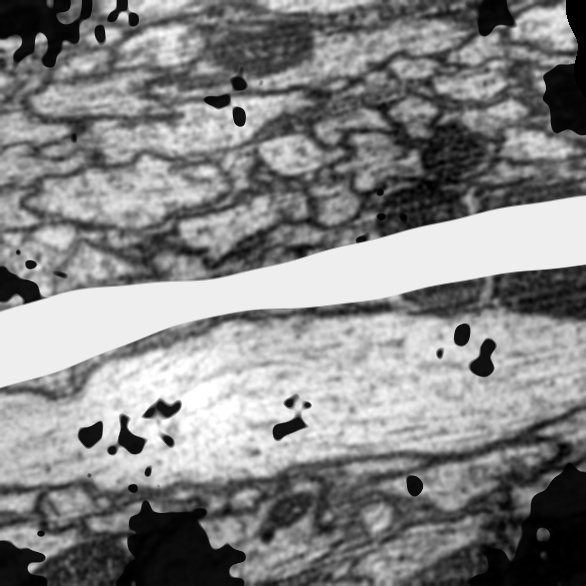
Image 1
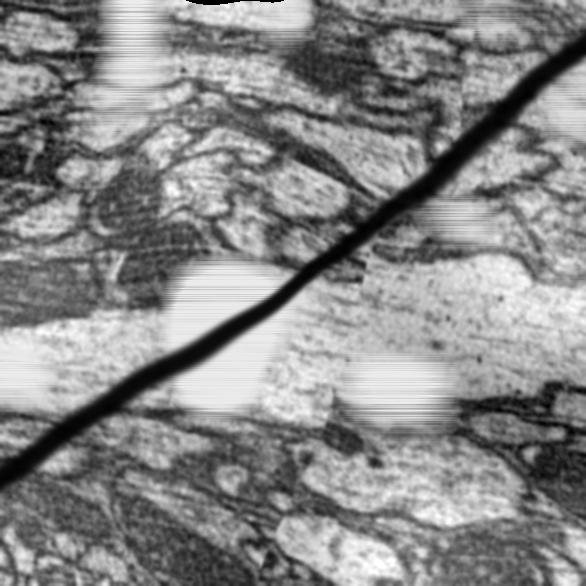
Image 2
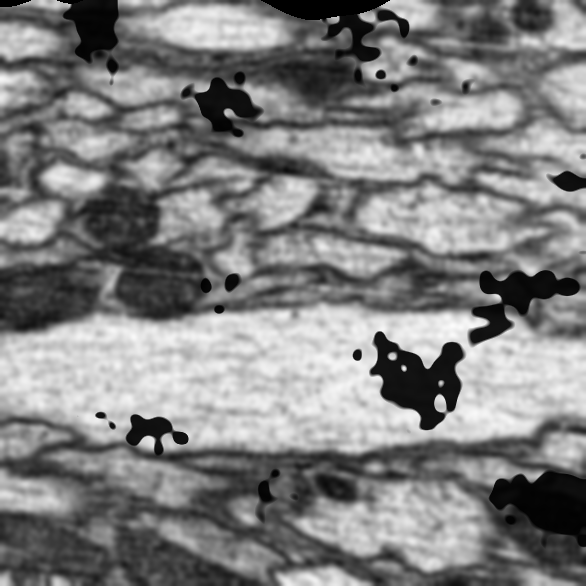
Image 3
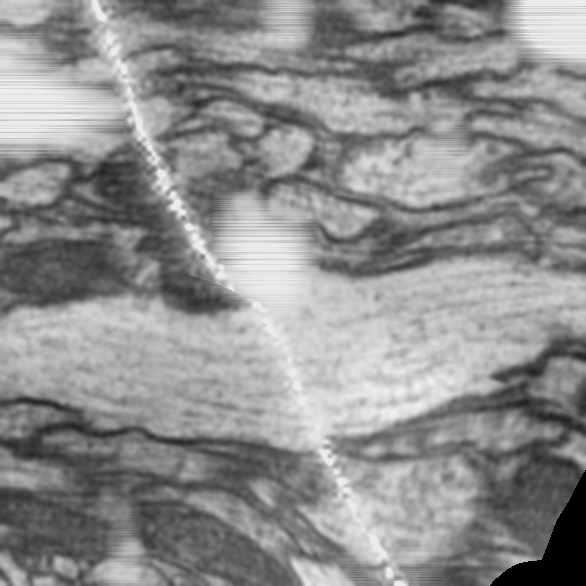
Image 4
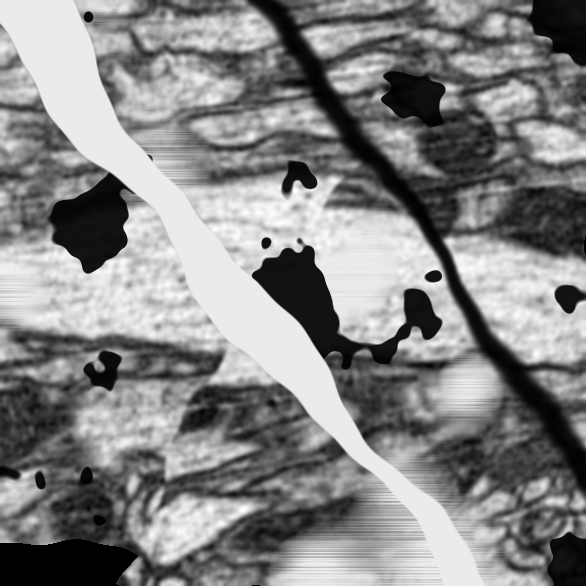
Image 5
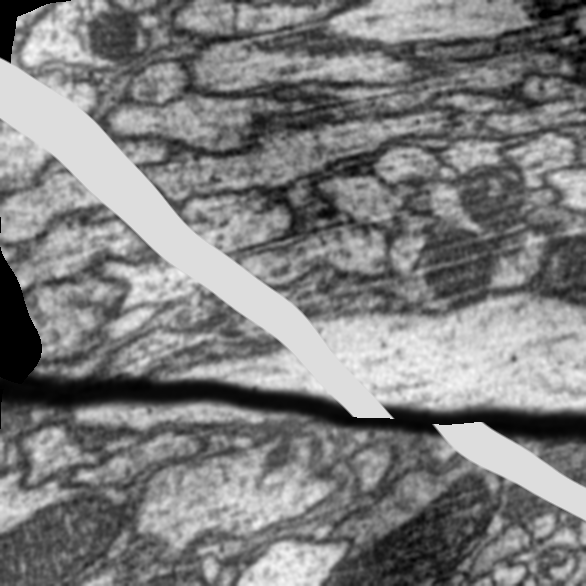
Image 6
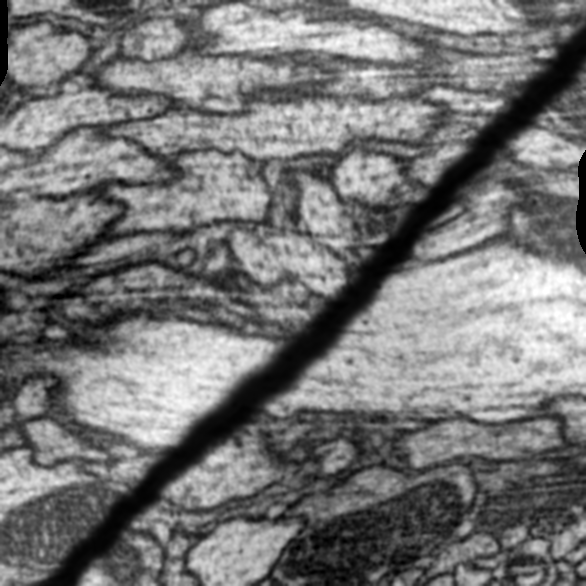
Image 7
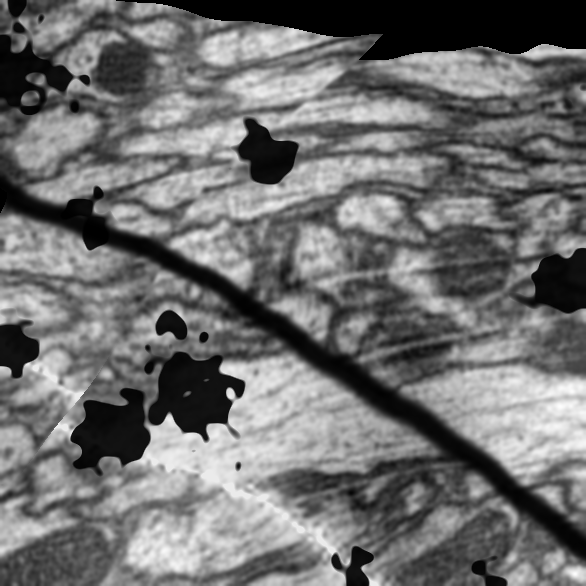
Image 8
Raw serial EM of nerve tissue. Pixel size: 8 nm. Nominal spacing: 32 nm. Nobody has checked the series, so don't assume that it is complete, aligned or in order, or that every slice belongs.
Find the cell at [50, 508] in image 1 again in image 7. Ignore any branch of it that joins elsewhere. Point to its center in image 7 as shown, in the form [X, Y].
[50, 439]

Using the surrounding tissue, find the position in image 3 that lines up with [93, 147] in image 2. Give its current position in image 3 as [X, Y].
[84, 157]

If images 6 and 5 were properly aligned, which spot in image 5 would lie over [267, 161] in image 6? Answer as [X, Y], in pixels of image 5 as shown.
[241, 26]

